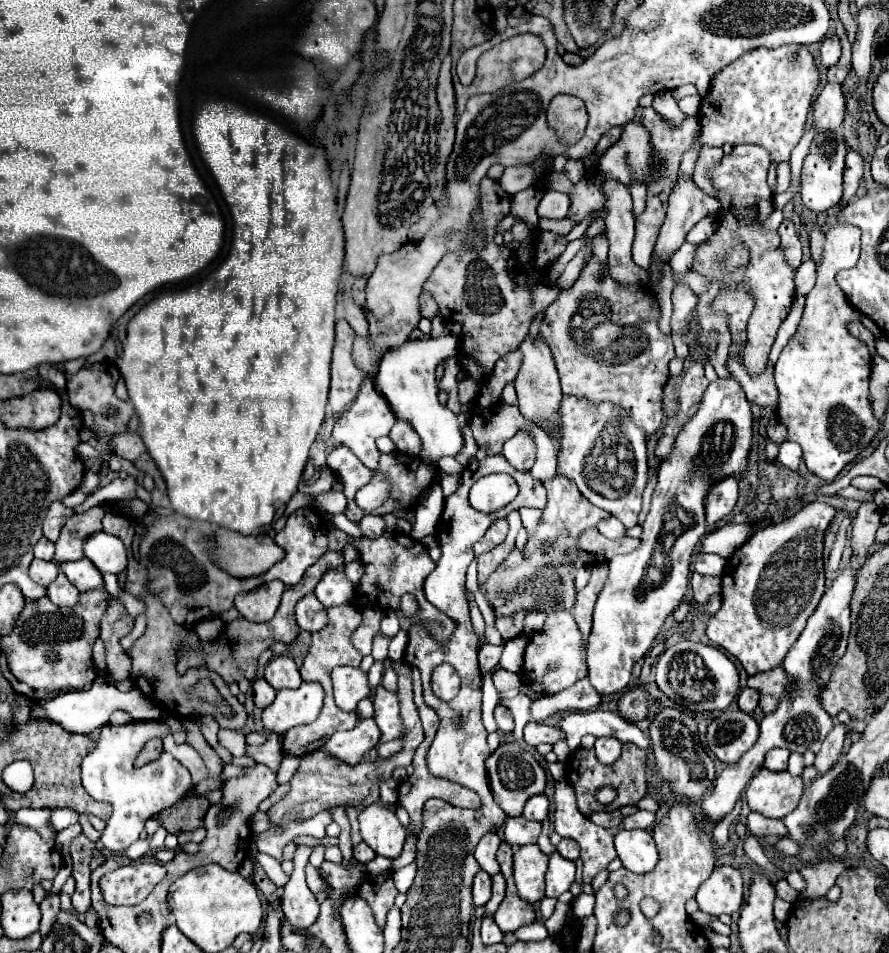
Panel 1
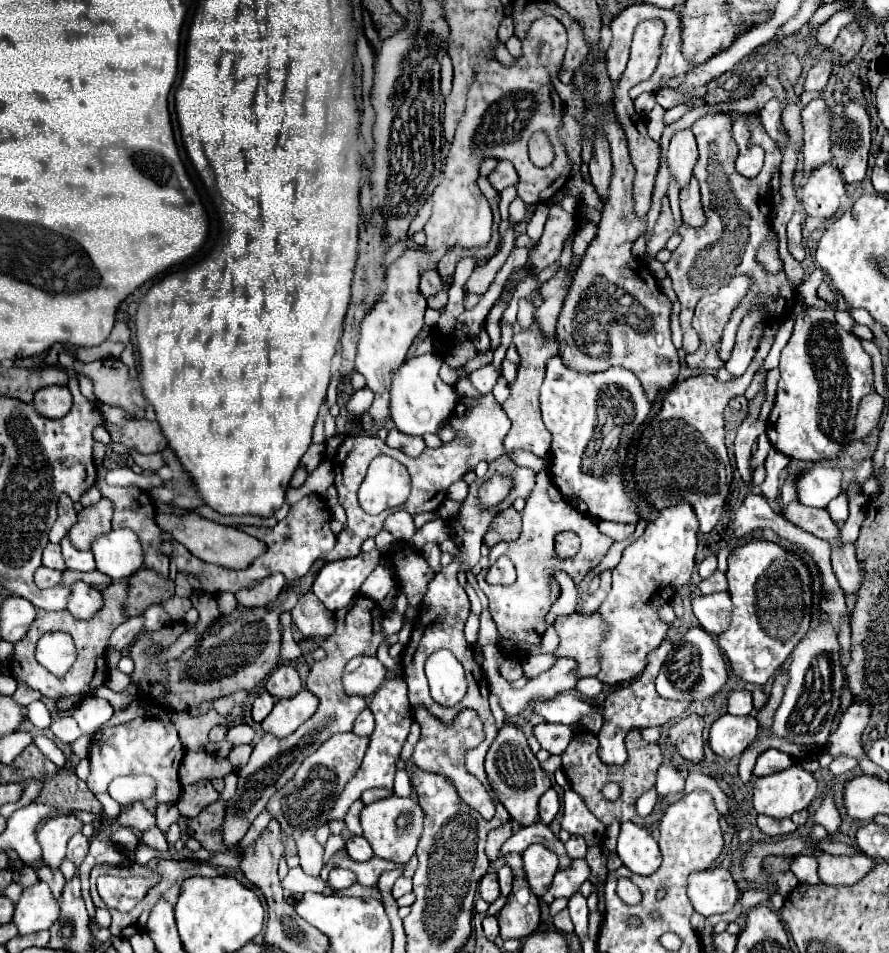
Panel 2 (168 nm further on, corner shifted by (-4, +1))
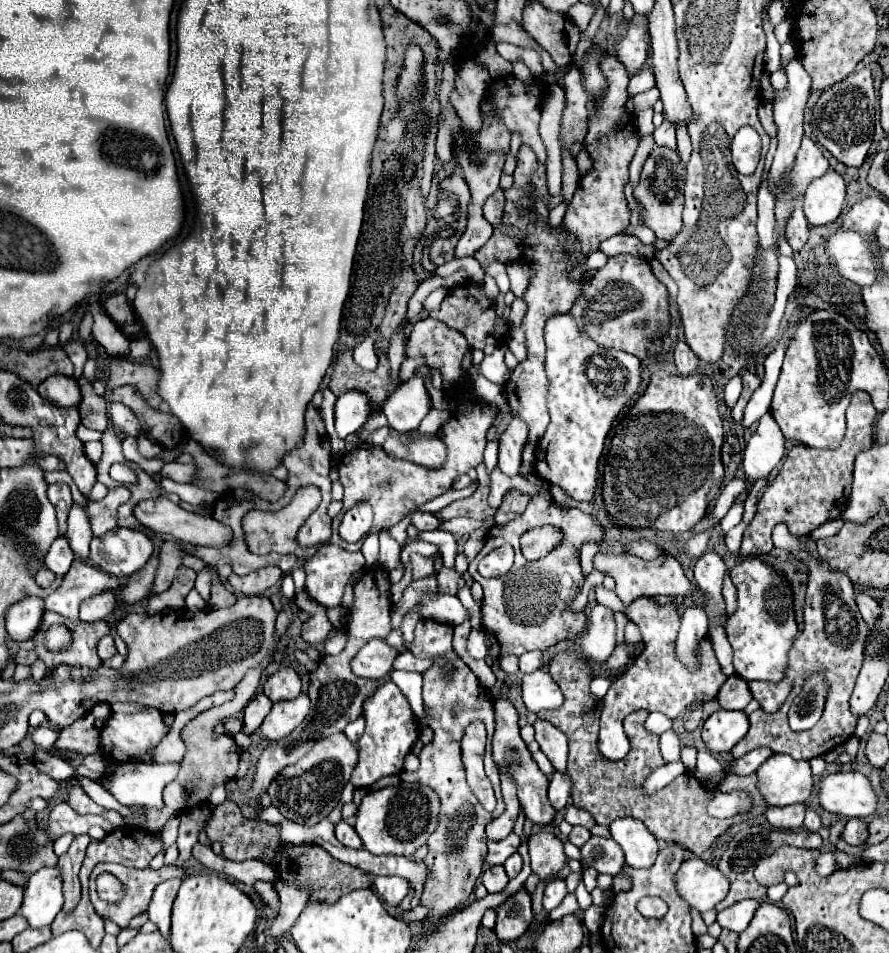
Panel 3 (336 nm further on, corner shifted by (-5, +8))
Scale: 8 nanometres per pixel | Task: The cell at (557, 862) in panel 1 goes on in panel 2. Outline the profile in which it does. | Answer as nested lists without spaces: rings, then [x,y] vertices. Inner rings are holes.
[[[572,860],[572,864],[564,870],[558,870],[554,876],[552,886],[548,888],[548,892],[542,896],[544,902],[552,902],[556,898],[570,898],[572,894],[578,892],[580,884],[590,876],[588,872],[588,864],[586,860]]]

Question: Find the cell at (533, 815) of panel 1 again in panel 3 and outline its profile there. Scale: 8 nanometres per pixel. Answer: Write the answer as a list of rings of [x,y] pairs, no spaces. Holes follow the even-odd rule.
[[[555,771],[551,775],[551,783],[549,783],[549,801],[551,805],[561,811],[567,807],[569,803],[569,795],[571,795],[571,779],[567,773]]]

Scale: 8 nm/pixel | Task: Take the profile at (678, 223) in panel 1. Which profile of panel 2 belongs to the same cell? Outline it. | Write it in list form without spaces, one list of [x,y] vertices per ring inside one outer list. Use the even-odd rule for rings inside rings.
[[[692,130],[676,132],[672,136],[670,148],[666,152],[668,170],[670,170],[670,176],[676,178],[680,190],[690,184],[690,178],[694,174],[692,170],[696,164],[696,154],[698,154],[698,148],[696,148],[696,140],[694,140]]]

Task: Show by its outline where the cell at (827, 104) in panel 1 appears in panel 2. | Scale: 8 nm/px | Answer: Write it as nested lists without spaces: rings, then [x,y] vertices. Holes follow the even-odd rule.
[[[818,98],[808,102],[802,108],[802,124],[804,124],[804,146],[802,146],[804,170],[814,170],[824,162],[832,160],[832,152],[830,152],[832,112],[826,100]]]

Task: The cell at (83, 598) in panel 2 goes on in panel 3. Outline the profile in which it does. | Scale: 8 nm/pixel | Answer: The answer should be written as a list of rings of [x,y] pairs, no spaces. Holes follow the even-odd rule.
[[[101,593],[89,597],[81,603],[81,621],[101,621],[113,613],[117,607],[117,597],[113,593]]]

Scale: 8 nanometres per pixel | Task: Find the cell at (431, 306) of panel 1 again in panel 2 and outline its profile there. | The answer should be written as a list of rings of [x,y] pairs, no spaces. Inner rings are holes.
[[[436,270],[422,274],[422,278],[420,278],[420,290],[422,290],[422,294],[426,298],[432,298],[432,296],[436,296],[442,290],[442,280],[440,280],[440,276],[438,276]]]

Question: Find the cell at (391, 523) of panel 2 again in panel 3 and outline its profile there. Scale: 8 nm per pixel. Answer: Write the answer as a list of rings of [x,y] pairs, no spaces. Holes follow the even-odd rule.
[[[413,513],[411,523],[421,531],[433,531],[441,525],[441,521],[433,513]]]

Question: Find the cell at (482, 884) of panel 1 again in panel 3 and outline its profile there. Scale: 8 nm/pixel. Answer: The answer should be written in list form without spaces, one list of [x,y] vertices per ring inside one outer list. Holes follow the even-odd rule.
[[[501,865],[485,869],[485,873],[481,875],[481,879],[483,879],[483,885],[487,887],[489,893],[499,893],[509,883],[509,877],[507,877],[507,873],[505,873],[505,869]]]

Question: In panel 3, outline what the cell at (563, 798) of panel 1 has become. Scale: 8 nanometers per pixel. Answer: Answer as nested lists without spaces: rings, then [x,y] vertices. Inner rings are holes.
[[[569,805],[565,809],[565,821],[571,823],[571,825],[583,825],[587,829],[591,829],[595,825],[595,819],[585,809],[579,809],[575,805]]]

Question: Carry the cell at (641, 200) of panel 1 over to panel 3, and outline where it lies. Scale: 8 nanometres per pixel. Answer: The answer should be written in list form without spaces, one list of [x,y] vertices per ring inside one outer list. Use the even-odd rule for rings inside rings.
[[[633,255],[609,257],[607,265],[595,273],[569,313],[599,345],[633,353],[639,359],[655,357],[655,353],[661,349],[659,337],[669,329],[667,289],[651,273],[649,263]],[[643,319],[649,321],[647,327],[643,327]]]

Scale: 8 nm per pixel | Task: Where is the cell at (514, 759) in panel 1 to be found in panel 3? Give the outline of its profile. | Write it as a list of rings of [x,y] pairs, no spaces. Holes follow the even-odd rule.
[[[497,699],[493,703],[495,709],[495,735],[493,735],[493,759],[499,767],[499,771],[509,771],[513,775],[513,779],[517,781],[517,797],[519,803],[525,807],[525,815],[529,821],[539,823],[539,825],[547,825],[555,819],[555,809],[547,799],[547,777],[539,771],[537,763],[531,759],[531,753],[525,745],[525,741],[519,735],[519,725],[517,725],[517,711],[515,707],[505,701],[505,699]]]

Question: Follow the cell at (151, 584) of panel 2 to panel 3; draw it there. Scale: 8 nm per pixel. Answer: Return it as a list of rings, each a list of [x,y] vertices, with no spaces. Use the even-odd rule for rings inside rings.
[[[165,541],[161,551],[159,551],[159,569],[157,569],[157,577],[155,577],[155,583],[153,583],[153,593],[163,593],[169,589],[169,585],[173,583],[173,577],[175,577],[175,571],[177,567],[183,563],[183,557],[185,557],[185,551],[181,549],[179,543],[175,541]]]

